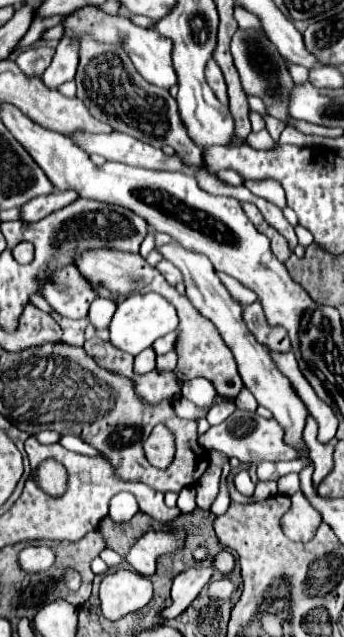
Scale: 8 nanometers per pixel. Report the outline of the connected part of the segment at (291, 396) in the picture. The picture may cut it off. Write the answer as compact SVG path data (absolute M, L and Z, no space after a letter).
M169 242L169 244L163 244L163 246L155 246L155 250L165 260L173 262L183 272L185 288L187 288L187 298L191 300L191 304L199 310L199 314L203 318L207 318L207 320L213 322L213 326L221 334L223 342L233 352L235 362L237 362L237 370L239 370L239 376L241 376L243 384L251 390L251 394L255 396L255 400L261 406L269 408L273 412L273 418L279 420L279 424L283 424L283 428L287 428L287 442L295 444L295 448L299 448L299 456L301 458L309 456L309 450L307 450L307 446L303 442L305 418L309 414L307 406L297 396L297 392L291 386L289 378L283 376L283 372L277 368L277 364L273 362L273 358L267 352L267 348L263 344L259 344L255 340L255 336L247 330L247 326L243 324L243 318L241 318L241 306L231 298L231 294L227 292L227 288L215 276L215 268L207 260L207 256L203 256L199 252L193 252L193 250L187 250L179 242Z

